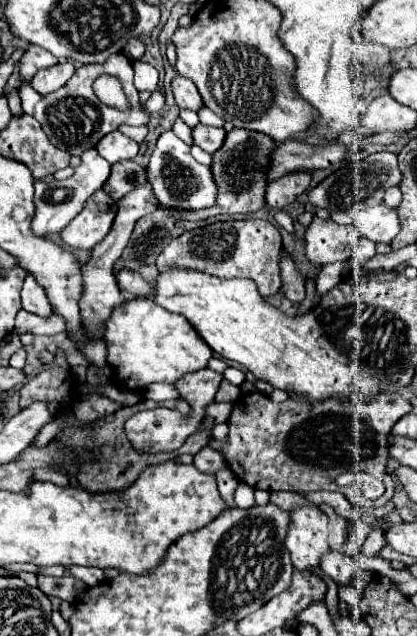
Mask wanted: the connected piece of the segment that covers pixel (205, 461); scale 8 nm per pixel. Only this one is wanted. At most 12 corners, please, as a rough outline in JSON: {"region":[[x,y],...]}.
{"region":[[211,447],[195,455],[195,467],[215,475],[225,467],[221,453]]}

